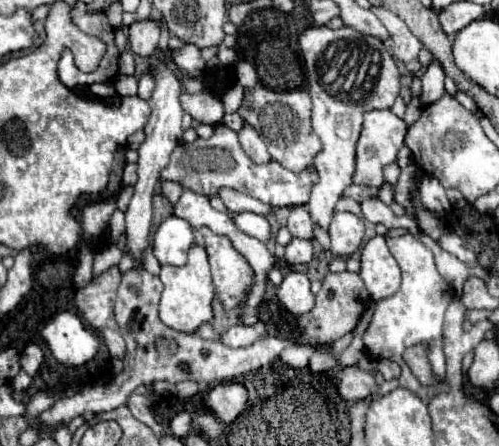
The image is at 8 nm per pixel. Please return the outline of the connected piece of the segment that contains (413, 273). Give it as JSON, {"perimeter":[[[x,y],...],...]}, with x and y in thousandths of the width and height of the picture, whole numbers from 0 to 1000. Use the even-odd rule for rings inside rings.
{"perimeter":[[[806,527],[806,531],[790,531],[790,536],[782,531],[774,545],[778,545],[782,567],[790,572],[790,581],[798,585],[798,594],[806,603],[806,639],[802,639],[798,657],[754,679],[745,724],[729,747],[729,774],[741,791],[741,800],[794,809],[806,823],[806,841],[798,850],[802,868],[814,868],[818,877],[834,881],[850,904],[862,904],[862,895],[874,890],[878,881],[902,877],[902,868],[890,859],[894,827],[890,827],[890,791],[886,791],[886,715],[890,715],[890,697],[894,697],[902,670],[910,666],[910,657],[906,657],[906,643],[882,621],[882,612],[870,594],[866,563],[854,549],[846,549],[838,536],[830,536],[826,527]],[[838,769],[862,774],[866,832],[886,854],[878,868],[842,863],[842,854],[826,841],[826,832],[806,809],[810,783],[822,774],[838,774]]]}

